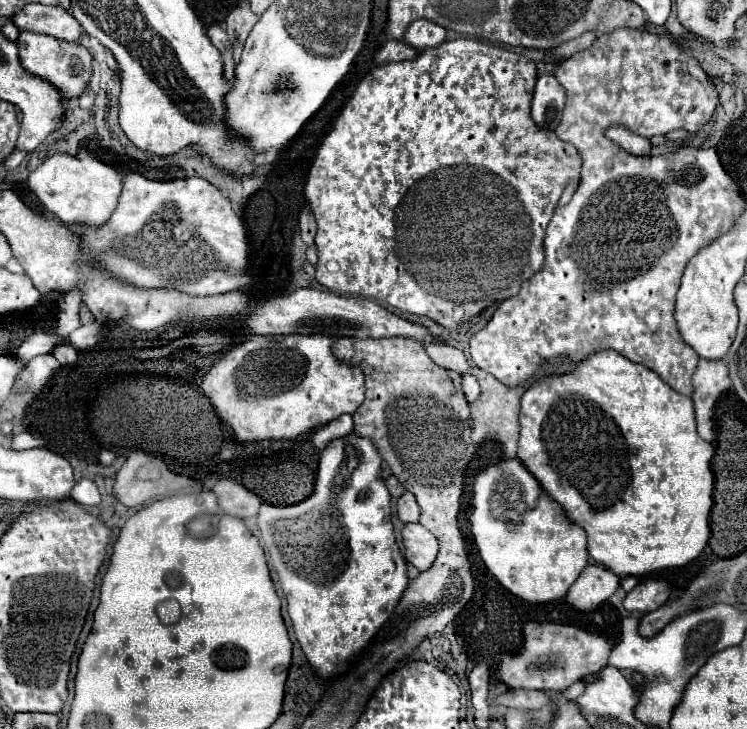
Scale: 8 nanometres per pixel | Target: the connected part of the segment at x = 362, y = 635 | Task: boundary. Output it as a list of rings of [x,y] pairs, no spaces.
[[[346,435],[342,439],[336,439],[322,451],[320,465],[318,465],[318,477],[316,477],[316,489],[314,489],[312,497],[308,497],[302,503],[290,505],[290,507],[276,507],[276,505],[262,503],[260,513],[258,513],[260,539],[262,539],[262,545],[268,549],[270,559],[274,561],[272,565],[274,565],[274,569],[278,573],[280,583],[282,583],[282,591],[284,591],[286,601],[288,601],[288,615],[292,619],[296,639],[302,645],[302,651],[304,651],[306,659],[318,671],[318,675],[322,679],[340,675],[346,669],[346,665],[352,663],[352,659],[356,659],[356,655],[370,643],[376,629],[390,617],[390,613],[398,605],[398,601],[400,601],[400,597],[402,597],[402,593],[404,593],[404,589],[408,585],[406,561],[404,561],[404,557],[402,557],[402,553],[400,553],[400,549],[396,545],[396,537],[394,537],[392,523],[390,523],[390,493],[388,493],[384,481],[380,479],[380,463],[382,463],[382,459],[378,457],[378,453],[376,453],[370,439],[364,439],[364,437],[358,437],[358,435]]]

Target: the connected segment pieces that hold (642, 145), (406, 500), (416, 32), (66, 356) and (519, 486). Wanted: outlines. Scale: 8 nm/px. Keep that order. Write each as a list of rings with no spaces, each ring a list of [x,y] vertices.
[[[614,127],[614,129],[608,129],[606,135],[608,135],[614,143],[618,143],[622,149],[626,149],[628,153],[632,153],[632,155],[642,155],[642,157],[646,157],[646,155],[650,155],[650,151],[652,151],[652,143],[650,143],[646,137],[634,135],[634,133],[630,133],[628,129]]]
[[[406,491],[402,497],[398,497],[396,509],[398,509],[398,517],[400,517],[402,523],[418,523],[420,509],[418,509],[418,505],[416,505],[412,493]]]
[[[428,19],[414,21],[404,35],[404,41],[420,51],[428,47],[438,47],[440,43],[444,43],[444,39],[446,39],[446,29]]]
[[[66,344],[59,345],[56,353],[60,353],[53,355],[61,365],[72,365],[72,363],[76,363],[78,352],[74,347]]]
[[[518,457],[504,459],[498,463],[488,465],[482,469],[474,479],[472,489],[472,515],[470,515],[470,529],[478,547],[478,553],[488,567],[488,571],[516,597],[528,603],[546,603],[554,599],[562,599],[570,585],[578,579],[580,571],[588,565],[588,551],[586,551],[586,533],[580,525],[572,523],[568,515],[562,511],[546,491],[538,479],[526,471]]]

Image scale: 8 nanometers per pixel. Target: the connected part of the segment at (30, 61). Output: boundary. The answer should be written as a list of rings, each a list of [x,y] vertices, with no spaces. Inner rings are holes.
[[[22,31],[16,45],[18,45],[22,67],[28,73],[54,85],[60,91],[64,101],[78,99],[86,91],[92,77],[92,55],[84,45],[70,43],[70,41],[63,41],[50,35],[42,35],[42,33],[30,33],[30,31]]]

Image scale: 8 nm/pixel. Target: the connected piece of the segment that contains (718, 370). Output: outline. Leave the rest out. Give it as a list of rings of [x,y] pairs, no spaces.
[[[700,359],[698,367],[692,377],[694,393],[694,411],[696,411],[696,423],[698,423],[698,435],[706,441],[714,441],[714,423],[712,423],[712,409],[716,399],[730,389],[730,377],[728,367],[722,359]]]

